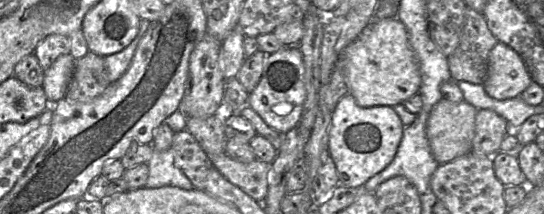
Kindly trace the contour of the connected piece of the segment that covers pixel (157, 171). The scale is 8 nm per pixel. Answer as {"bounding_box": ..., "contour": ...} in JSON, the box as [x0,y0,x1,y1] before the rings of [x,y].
{"bounding_box":[146,148,194,191],"contour":[[[171,148],[162,152],[153,151],[146,164],[149,171],[146,188],[172,186],[187,191],[194,189],[188,177],[175,166]]]}

